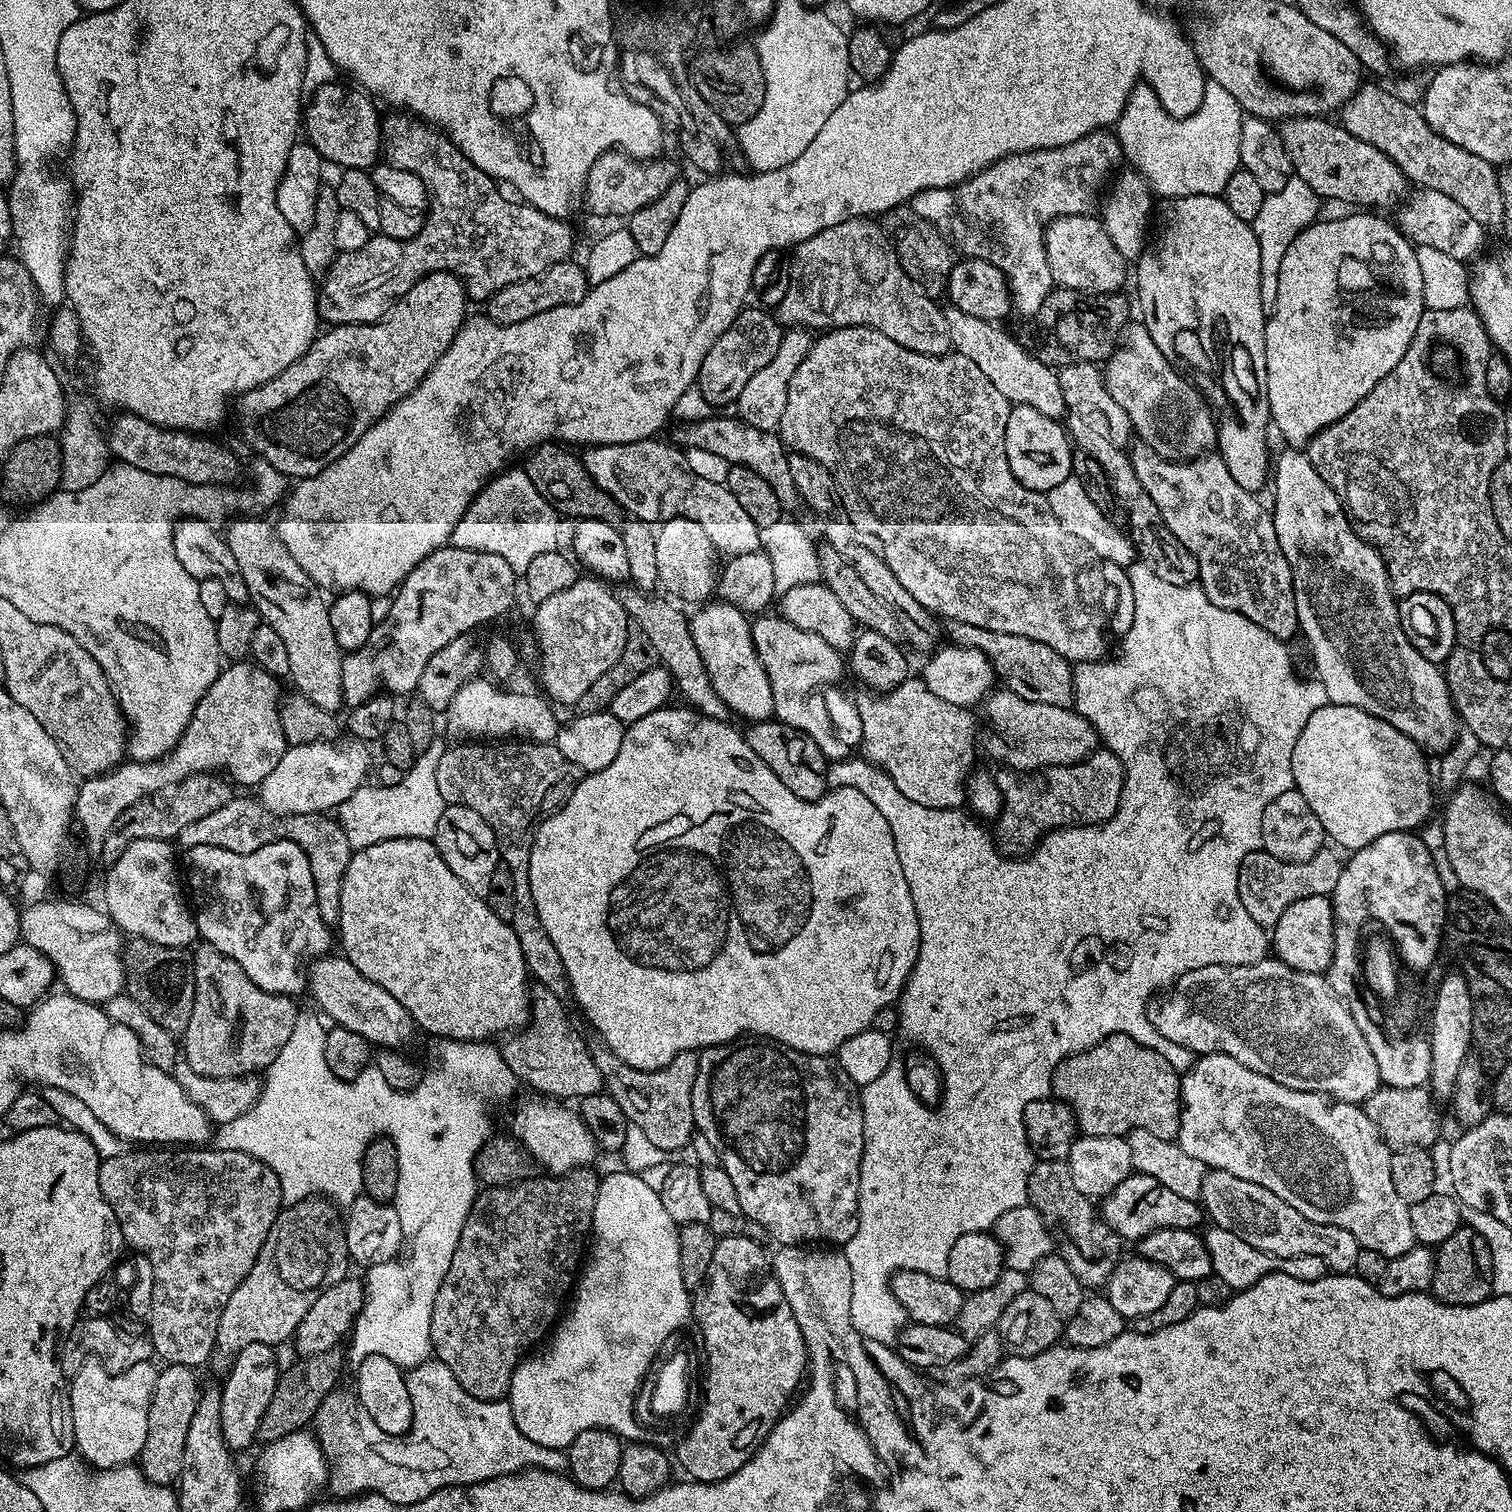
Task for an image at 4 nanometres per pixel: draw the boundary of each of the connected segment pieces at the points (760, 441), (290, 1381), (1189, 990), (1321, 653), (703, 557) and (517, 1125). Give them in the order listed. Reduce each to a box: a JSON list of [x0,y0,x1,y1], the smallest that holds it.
[[675,414,800,506],[256,1346,346,1442],[1151,958,1382,1105],[1270,446,1458,753],[656,516,718,605],[511,1098,598,1174]]

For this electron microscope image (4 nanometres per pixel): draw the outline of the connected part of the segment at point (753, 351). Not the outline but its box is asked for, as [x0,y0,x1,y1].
[695,306,782,410]

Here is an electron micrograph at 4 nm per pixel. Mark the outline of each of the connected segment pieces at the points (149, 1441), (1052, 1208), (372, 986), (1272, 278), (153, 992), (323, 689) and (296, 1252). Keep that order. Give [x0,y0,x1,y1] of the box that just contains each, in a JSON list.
[[138,1364,202,1486],[1028,1159,1122,1285],[306,954,414,1049],[1250,175,1314,310],[122,938,194,1034],[226,519,344,714],[216,1198,350,1357]]

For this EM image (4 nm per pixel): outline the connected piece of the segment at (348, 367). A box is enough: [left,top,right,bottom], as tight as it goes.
[234,272,470,478]

